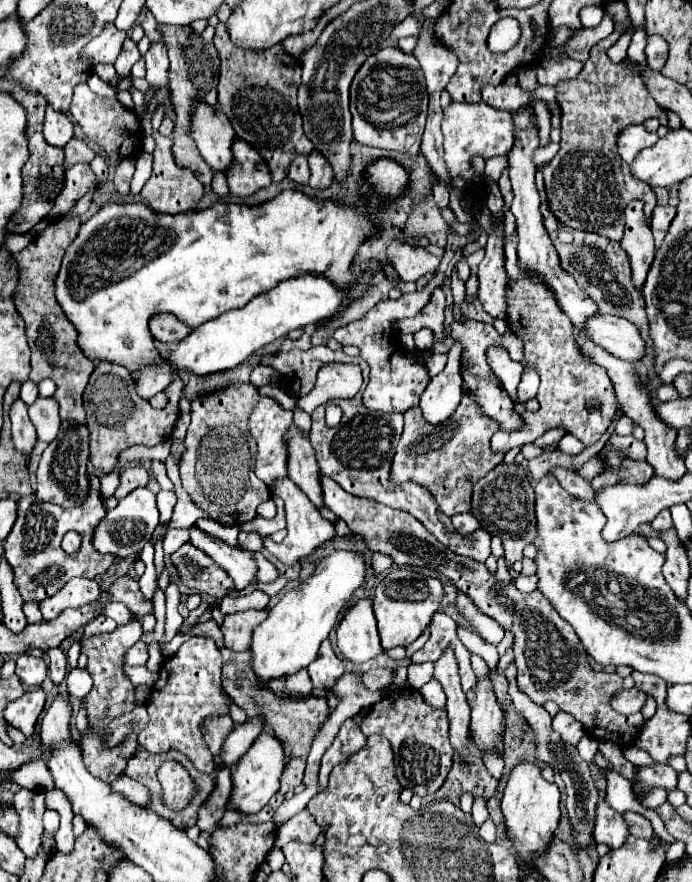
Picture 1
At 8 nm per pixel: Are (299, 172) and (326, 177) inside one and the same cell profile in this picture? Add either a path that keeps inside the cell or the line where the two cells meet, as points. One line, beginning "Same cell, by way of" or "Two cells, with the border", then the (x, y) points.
Two cells, with the border (307, 156), (309, 168), (311, 171), (309, 184)

